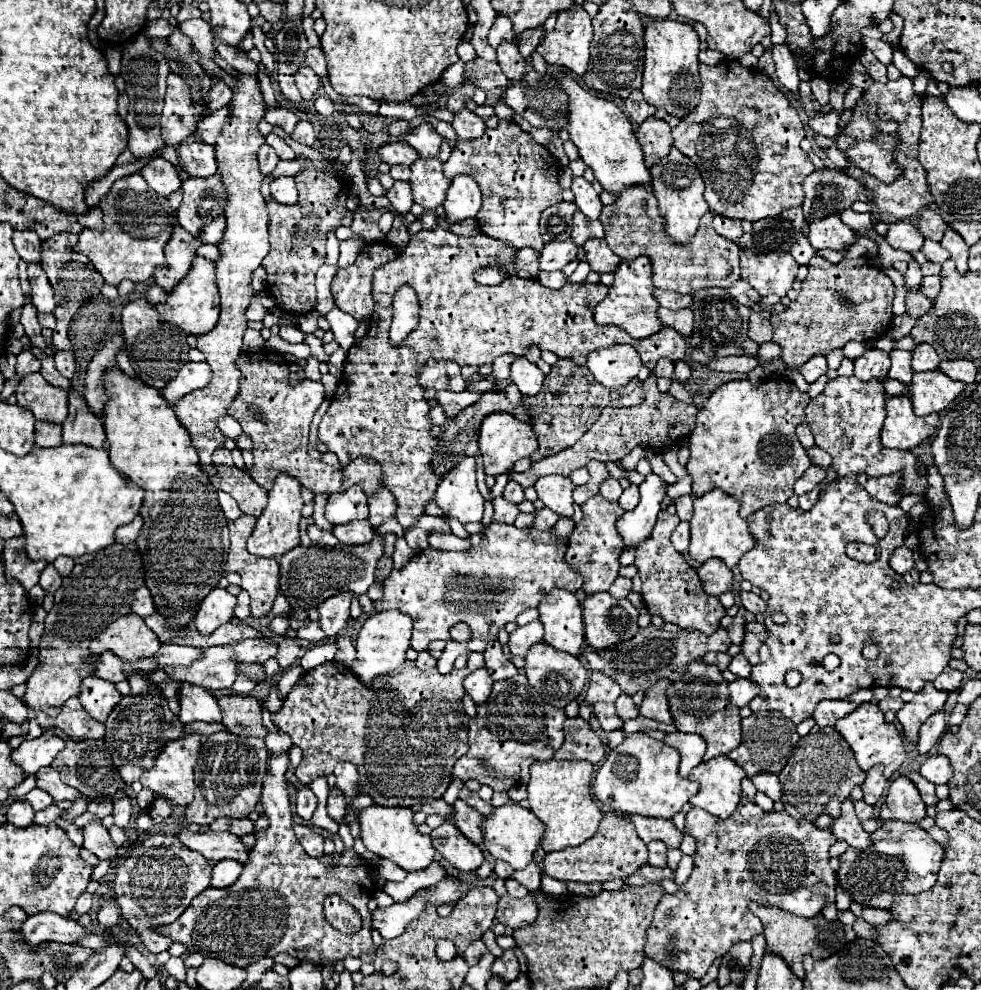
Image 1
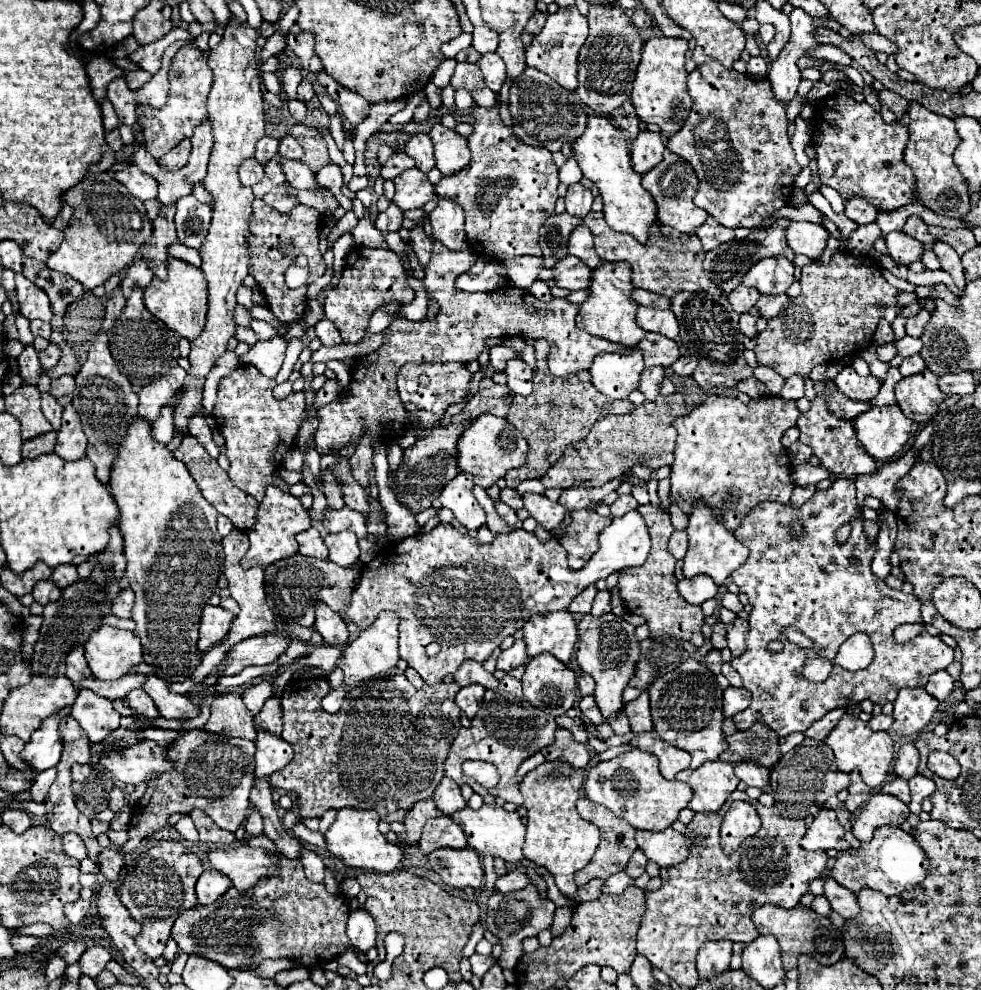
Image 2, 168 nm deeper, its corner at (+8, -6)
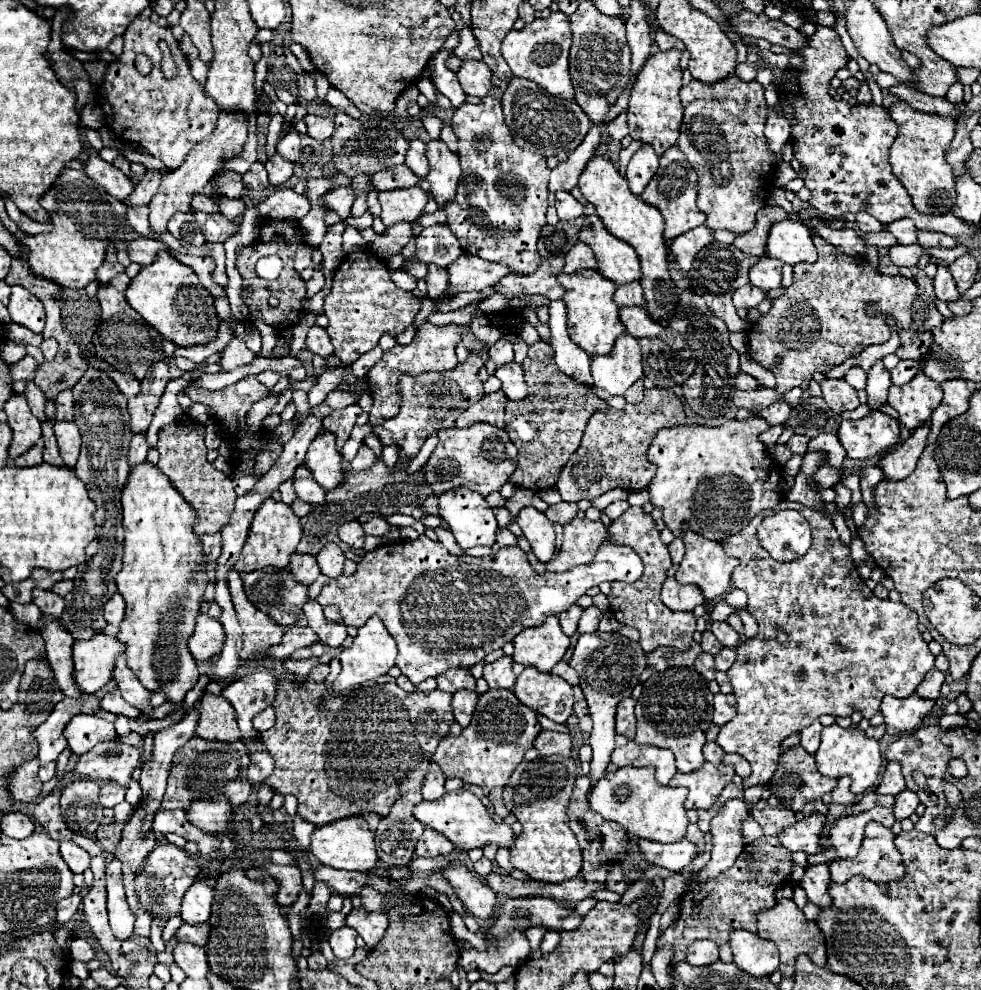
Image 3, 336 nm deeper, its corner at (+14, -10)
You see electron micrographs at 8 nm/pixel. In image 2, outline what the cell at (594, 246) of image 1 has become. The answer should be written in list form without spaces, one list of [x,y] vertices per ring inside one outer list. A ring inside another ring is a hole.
[[[570,254],[554,266],[556,284],[568,290],[588,288],[592,280],[592,272],[594,272],[592,268],[586,268],[586,264],[582,264],[576,256],[570,256]]]

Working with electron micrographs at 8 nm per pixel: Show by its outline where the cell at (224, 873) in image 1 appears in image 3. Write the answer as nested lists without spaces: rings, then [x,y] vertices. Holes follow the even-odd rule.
[[[194,882],[192,888],[184,894],[180,916],[186,924],[202,924],[210,918],[210,908],[212,908],[212,898],[214,898],[214,888],[206,882]]]

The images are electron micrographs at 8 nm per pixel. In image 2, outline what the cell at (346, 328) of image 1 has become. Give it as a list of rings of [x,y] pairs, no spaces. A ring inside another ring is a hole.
[[[322,318],[322,320],[314,326],[314,332],[316,332],[316,336],[320,338],[320,342],[322,342],[324,346],[342,344],[342,338],[340,338],[338,328],[336,328],[328,318]]]

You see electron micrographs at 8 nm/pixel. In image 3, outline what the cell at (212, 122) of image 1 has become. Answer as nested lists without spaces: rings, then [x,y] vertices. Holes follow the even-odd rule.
[[[148,170],[144,174],[142,180],[136,182],[134,190],[132,190],[132,196],[128,196],[128,200],[124,200],[126,206],[146,206],[152,196],[156,194],[158,186],[160,186],[160,180],[166,172],[158,172],[158,170]]]

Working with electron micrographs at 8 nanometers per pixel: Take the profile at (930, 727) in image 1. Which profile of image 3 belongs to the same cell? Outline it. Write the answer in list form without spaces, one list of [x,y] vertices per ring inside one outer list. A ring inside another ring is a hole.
[[[888,762],[886,772],[884,772],[882,782],[880,782],[880,786],[876,788],[876,792],[878,792],[878,794],[896,796],[896,794],[900,794],[902,790],[906,790],[906,782],[904,782],[904,776],[902,776],[902,766],[900,766],[898,762]]]

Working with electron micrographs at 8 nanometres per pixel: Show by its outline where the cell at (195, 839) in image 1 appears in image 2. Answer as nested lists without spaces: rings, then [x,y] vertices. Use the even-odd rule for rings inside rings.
[[[228,846],[216,848],[204,854],[206,862],[218,872],[226,874],[232,884],[240,890],[252,888],[262,876],[276,876],[278,858],[262,848],[248,846]]]

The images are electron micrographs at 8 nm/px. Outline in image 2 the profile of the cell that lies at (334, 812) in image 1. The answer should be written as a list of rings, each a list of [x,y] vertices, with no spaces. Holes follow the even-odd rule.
[[[392,674],[376,680],[368,680],[346,694],[342,708],[336,714],[324,712],[320,706],[322,698],[330,692],[326,678],[294,678],[286,684],[282,692],[282,718],[284,730],[282,738],[292,744],[294,760],[282,770],[270,776],[270,786],[294,792],[300,800],[300,816],[314,818],[322,816],[330,808],[356,808],[356,810],[376,810],[380,816],[388,816],[400,808],[410,810],[418,800],[434,796],[438,780],[444,776],[444,762],[450,752],[450,744],[462,724],[458,720],[410,720],[400,724],[398,716],[444,716],[458,718],[460,708],[454,702],[458,684],[438,684],[414,688],[404,674]]]

